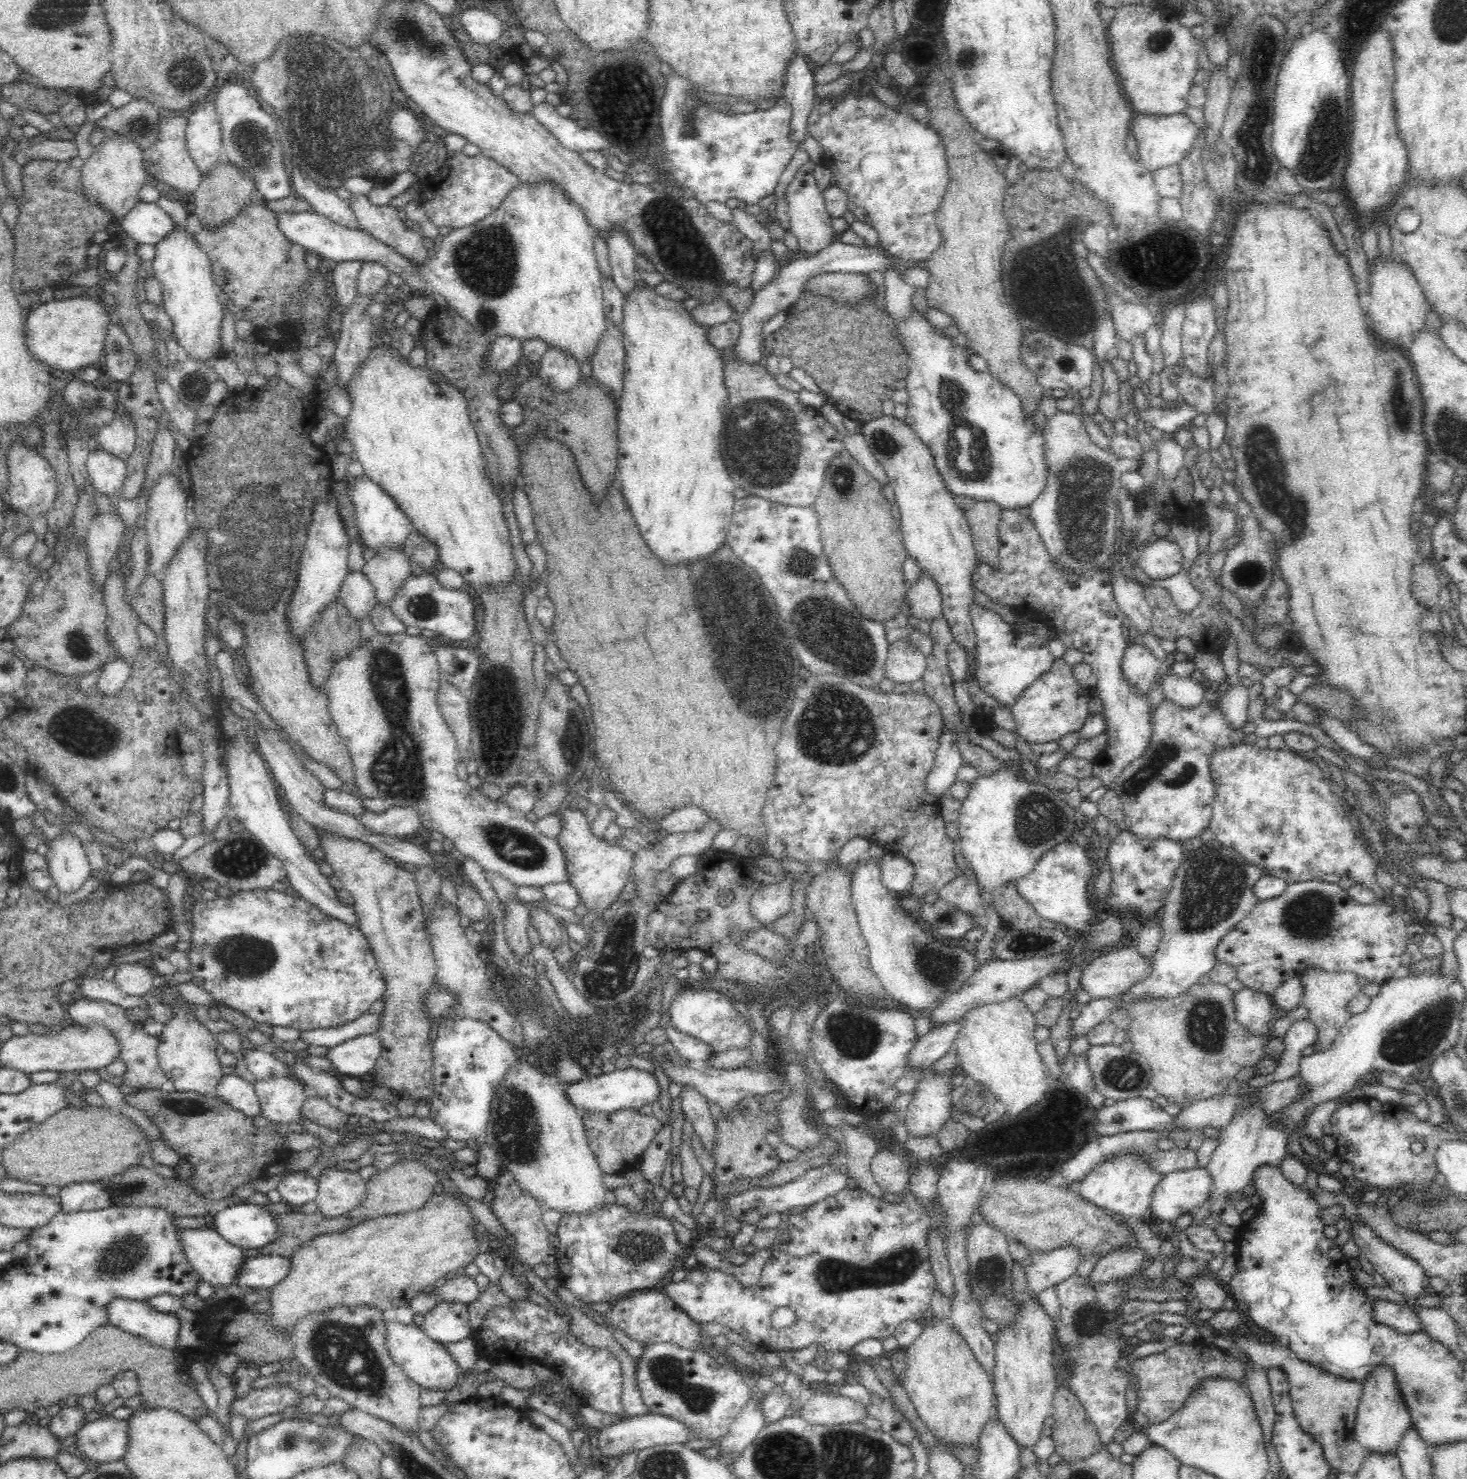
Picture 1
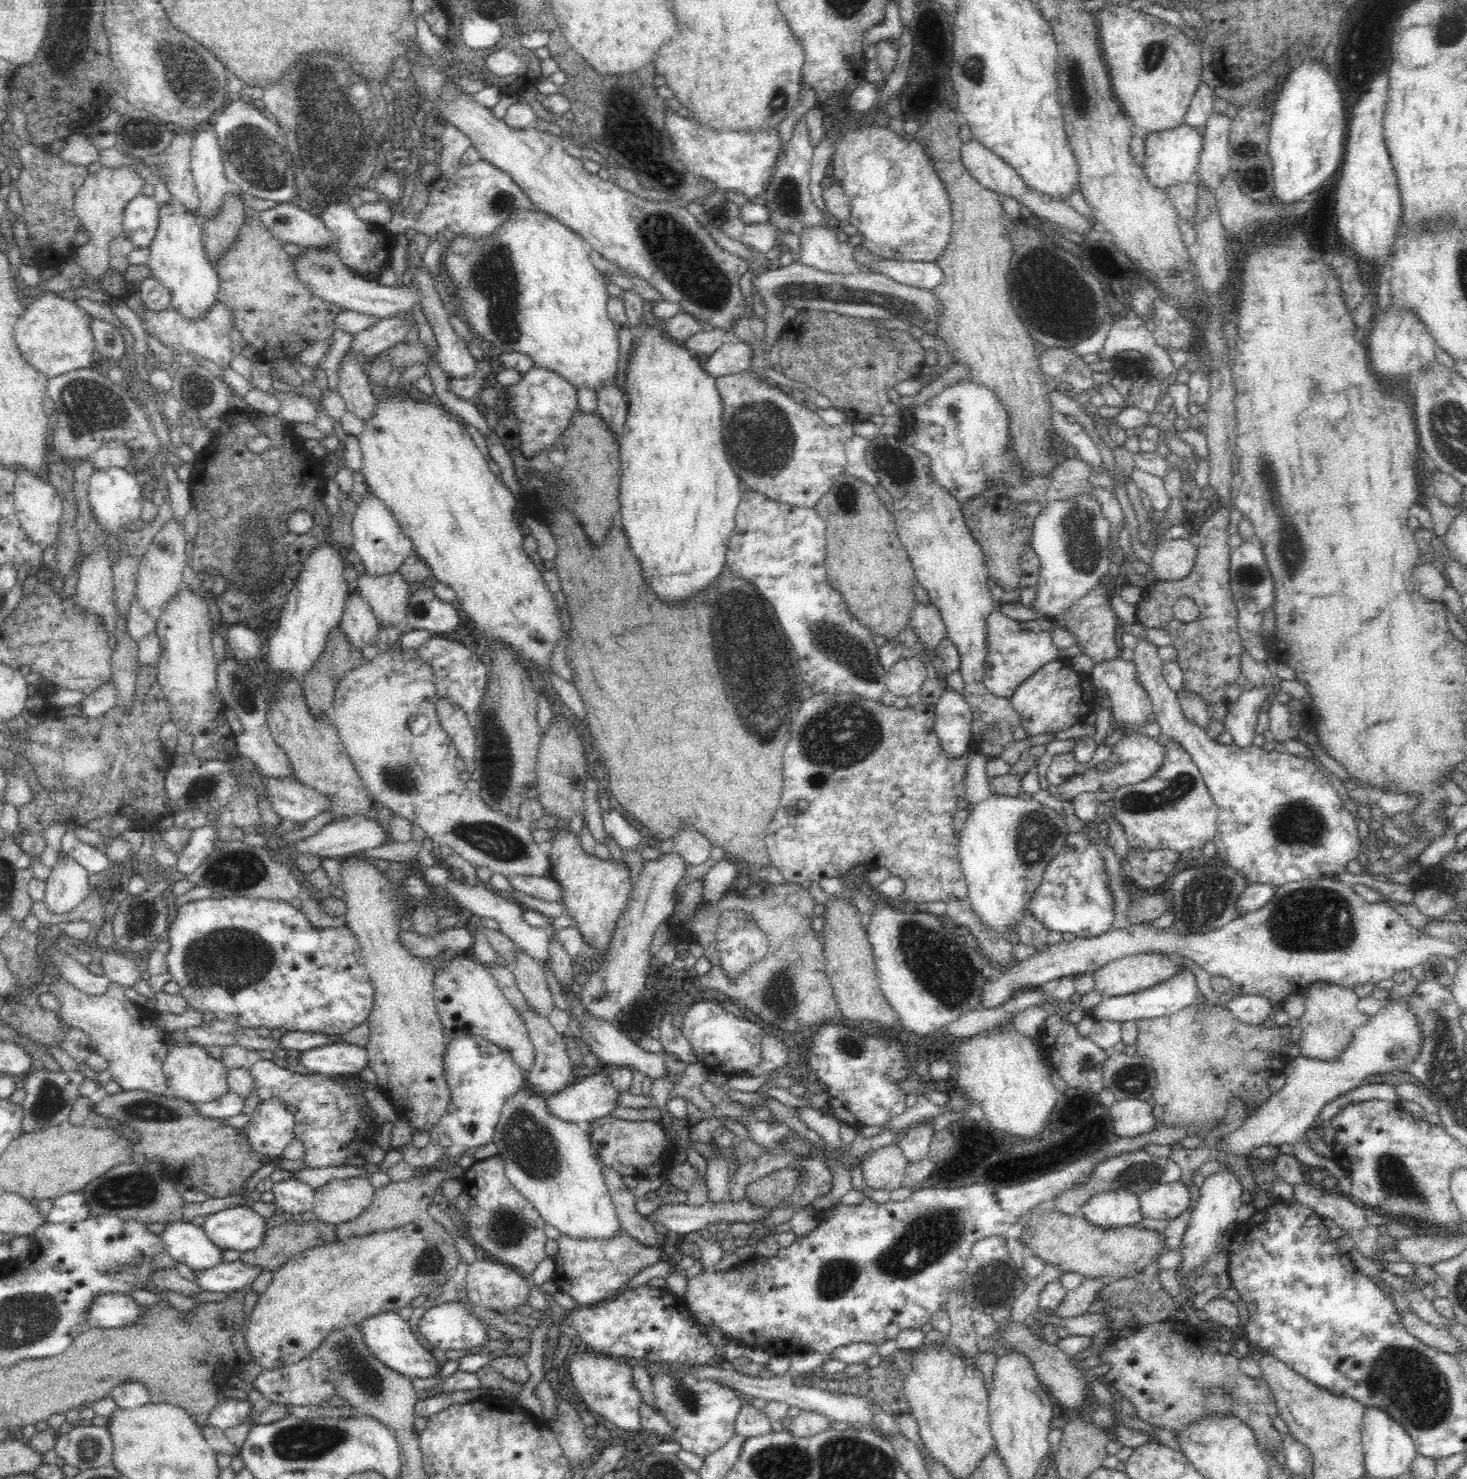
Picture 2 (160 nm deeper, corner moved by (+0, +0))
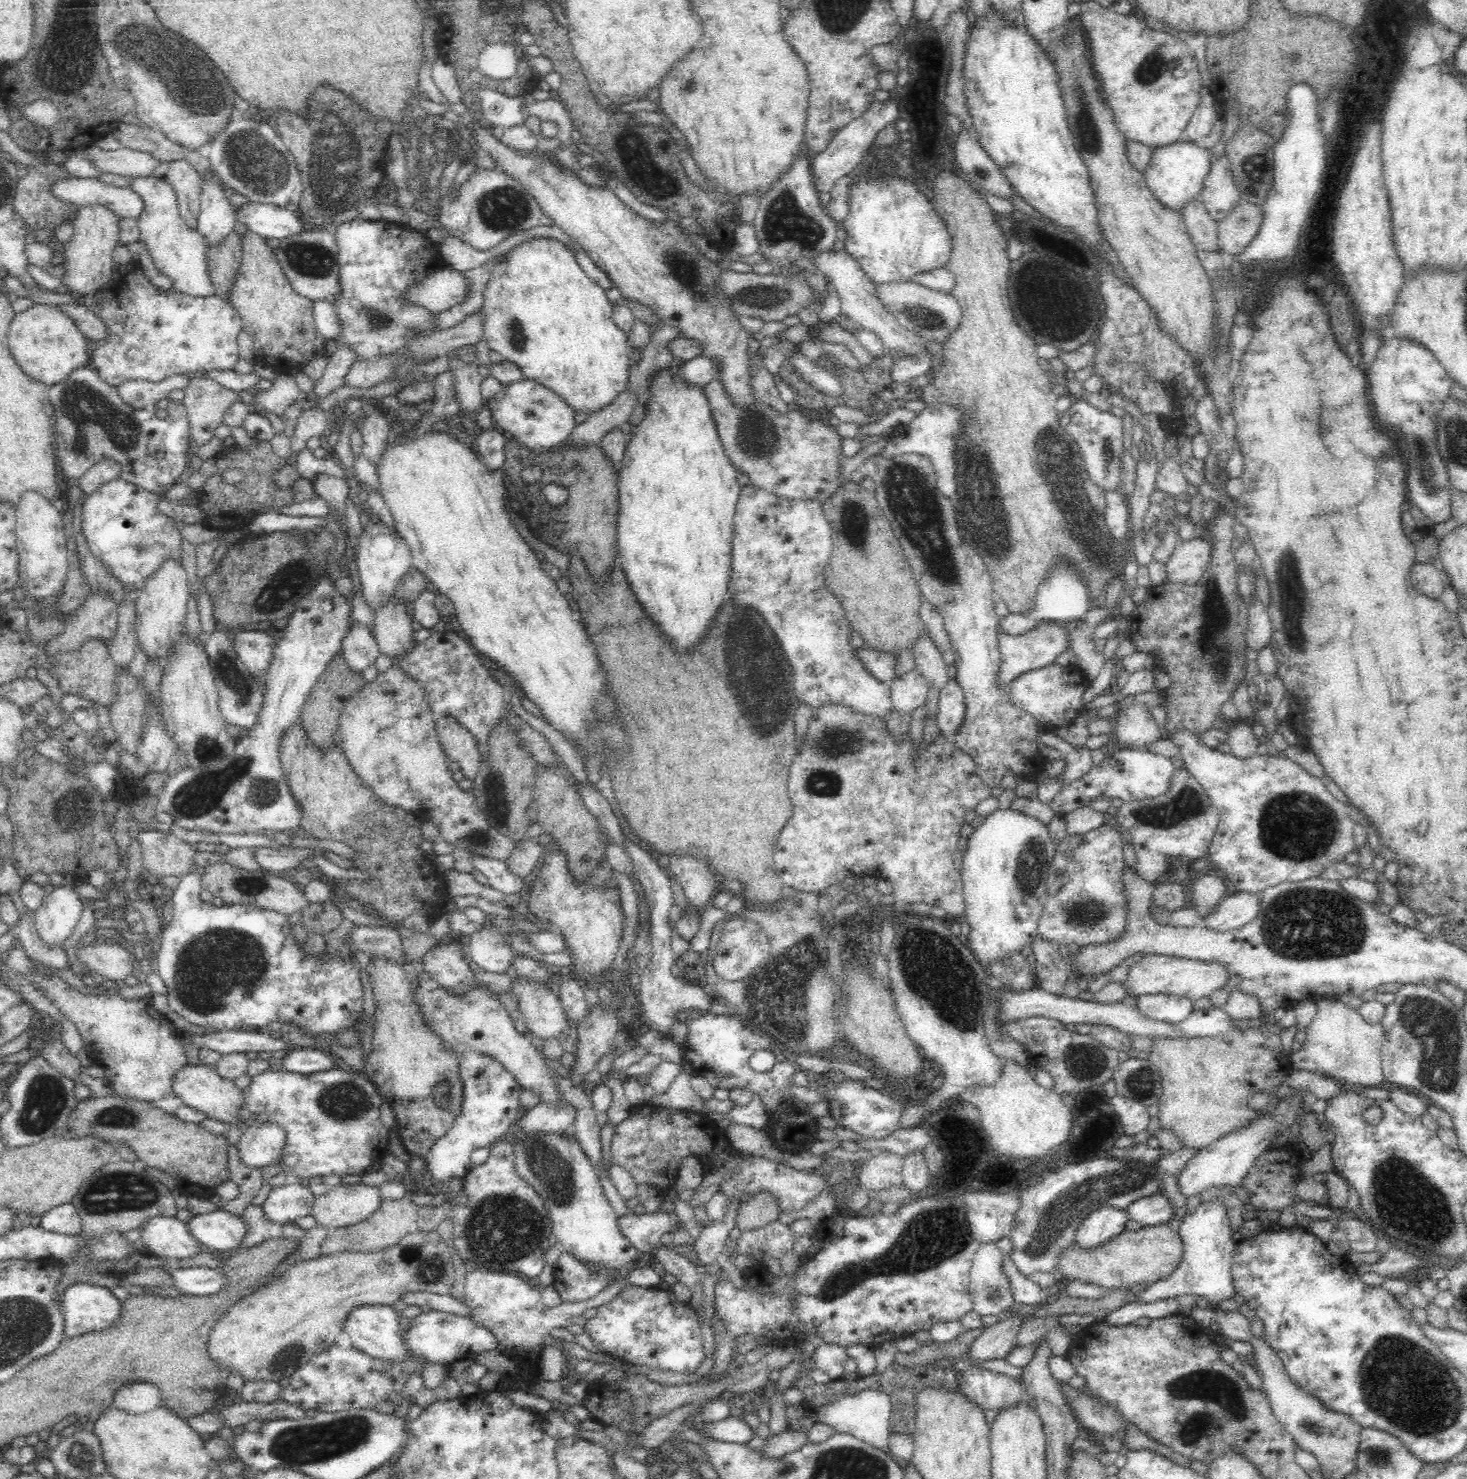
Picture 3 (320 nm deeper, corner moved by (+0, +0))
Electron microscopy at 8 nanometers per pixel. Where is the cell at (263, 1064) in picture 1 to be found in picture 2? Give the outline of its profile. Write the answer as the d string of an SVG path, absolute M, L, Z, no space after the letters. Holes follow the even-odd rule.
M258 1060L251 1066L251 1073L253 1078L253 1088L256 1090L256 1094L260 1101L265 1101L268 1099L282 1099L282 1103L286 1106L295 1106L296 1111L294 1112L294 1130L293 1137L300 1141L304 1148L304 1156L301 1159L303 1163L306 1164L305 1168L316 1169L316 1168L327 1168L327 1167L342 1167L348 1166L346 1162L348 1162L352 1157L358 1156L361 1151L361 1146L364 1143L377 1143L375 1140L375 1134L378 1131L379 1126L376 1126L376 1122L374 1122L374 1118L369 1116L370 1106L369 1102L367 1102L366 1097L364 1096L365 1088L368 1087L365 1083L360 1081L357 1077L351 1077L346 1075L323 1075L320 1073L313 1074L303 1074L291 1072L285 1067L278 1067L278 1065L272 1063L270 1060Z

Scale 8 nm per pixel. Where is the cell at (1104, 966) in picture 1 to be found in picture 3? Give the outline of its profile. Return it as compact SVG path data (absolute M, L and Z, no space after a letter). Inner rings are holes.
M1148 954L1144 960L1140 960L1136 966L1130 968L1130 974L1124 985L1127 988L1127 994L1138 997L1162 993L1188 997L1194 1002L1200 998L1208 998L1212 992L1226 987L1229 977L1230 973L1222 963Z

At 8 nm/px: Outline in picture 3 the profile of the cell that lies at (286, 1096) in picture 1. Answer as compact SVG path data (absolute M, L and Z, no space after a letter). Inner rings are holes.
M276 1123L252 1124L242 1133L236 1147L242 1164L262 1169L279 1161L284 1131Z

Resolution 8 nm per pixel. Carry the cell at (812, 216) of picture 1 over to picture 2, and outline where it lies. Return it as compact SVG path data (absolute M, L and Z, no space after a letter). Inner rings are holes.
M830 227L801 229L800 260L806 266L833 275L853 275L864 271L855 259L853 247L844 244Z

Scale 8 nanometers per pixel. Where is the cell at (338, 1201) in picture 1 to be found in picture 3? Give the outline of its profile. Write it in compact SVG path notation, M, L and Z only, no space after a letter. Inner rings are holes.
M361 1182L352 1185L336 1184L325 1194L316 1197L311 1216L316 1224L332 1229L349 1227L369 1218L383 1201L379 1187Z

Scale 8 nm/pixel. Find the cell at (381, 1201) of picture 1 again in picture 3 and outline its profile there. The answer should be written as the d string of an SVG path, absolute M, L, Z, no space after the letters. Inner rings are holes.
M409 1193L402 1198L392 1200L386 1199L380 1203L378 1210L361 1223L332 1229L320 1246L320 1256L330 1256L336 1253L358 1252L375 1253L388 1247L397 1245L404 1236L415 1233L418 1228L418 1209L410 1201Z

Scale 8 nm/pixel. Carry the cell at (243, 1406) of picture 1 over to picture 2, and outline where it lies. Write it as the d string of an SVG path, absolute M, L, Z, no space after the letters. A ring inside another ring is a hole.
M224 1399L214 1406L214 1411L208 1416L208 1426L214 1426L225 1431L227 1428L238 1427L247 1423L248 1416L252 1414L252 1406L248 1400Z

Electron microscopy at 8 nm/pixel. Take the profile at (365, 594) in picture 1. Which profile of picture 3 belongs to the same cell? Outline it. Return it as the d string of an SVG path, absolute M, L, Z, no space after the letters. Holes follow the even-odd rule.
M355 620L342 641L341 653L346 665L354 673L362 673L369 666L374 666L376 658L380 655L375 637L372 637L368 628Z

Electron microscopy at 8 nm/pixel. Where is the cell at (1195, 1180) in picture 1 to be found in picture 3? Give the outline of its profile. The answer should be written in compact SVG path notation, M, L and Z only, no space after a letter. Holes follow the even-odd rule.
M1157 1193L1135 1200L1125 1208L1125 1211L1128 1220L1138 1222L1141 1227L1151 1227L1171 1224L1175 1207L1168 1197Z

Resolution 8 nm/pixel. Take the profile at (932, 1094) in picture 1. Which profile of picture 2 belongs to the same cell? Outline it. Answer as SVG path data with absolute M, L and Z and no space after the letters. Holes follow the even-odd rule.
M926 1118L918 1124L908 1126L900 1134L897 1142L907 1163L921 1161L929 1153L932 1132L931 1118Z

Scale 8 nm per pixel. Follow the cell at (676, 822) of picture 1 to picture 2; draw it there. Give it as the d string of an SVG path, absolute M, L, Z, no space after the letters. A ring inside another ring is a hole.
M682 829L672 838L659 841L659 851L662 853L678 853L684 861L684 866L698 866L710 858L711 842L694 829Z

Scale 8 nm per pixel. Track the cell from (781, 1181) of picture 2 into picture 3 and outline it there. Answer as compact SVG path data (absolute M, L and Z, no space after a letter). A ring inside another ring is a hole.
M762 1191L750 1195L738 1208L734 1220L739 1230L757 1229L774 1222L778 1218L778 1205L774 1195Z

